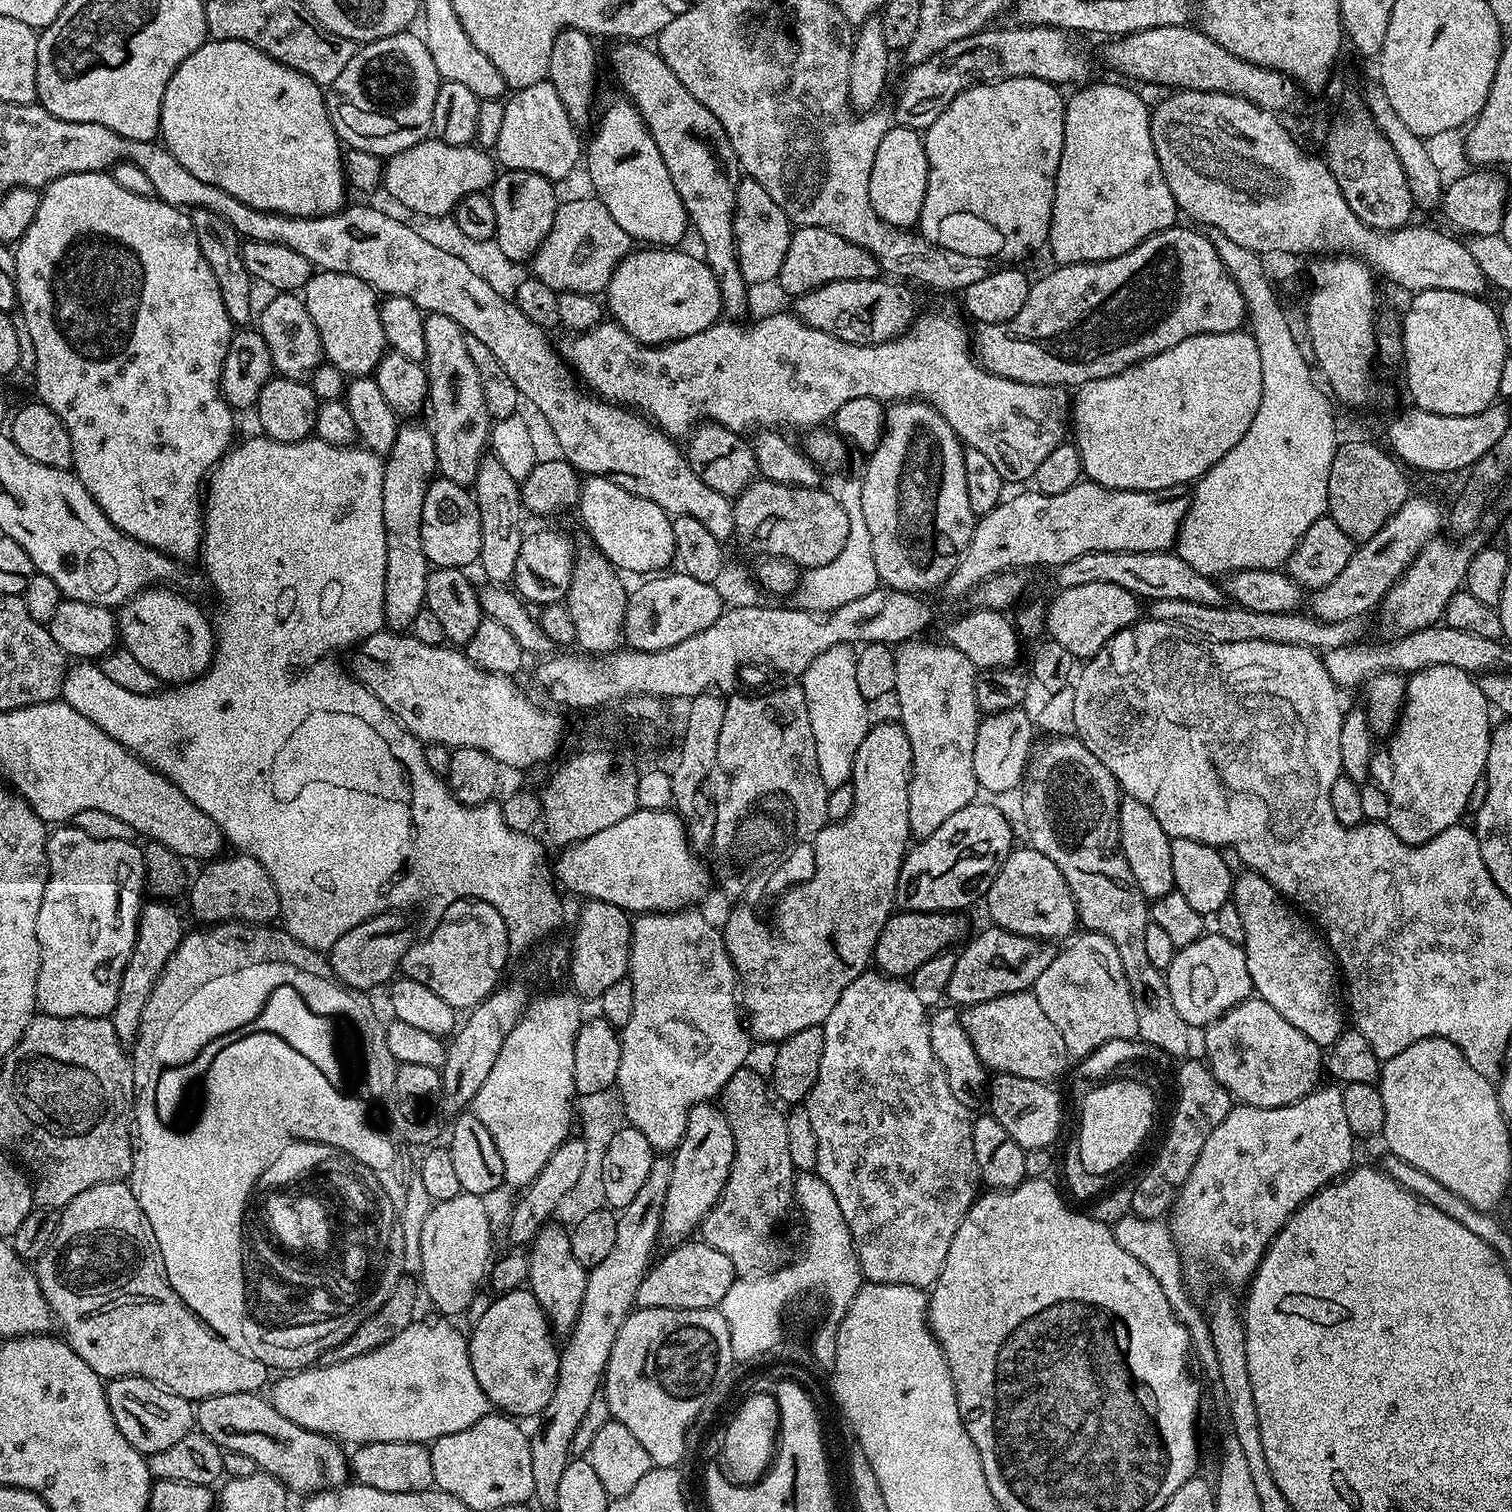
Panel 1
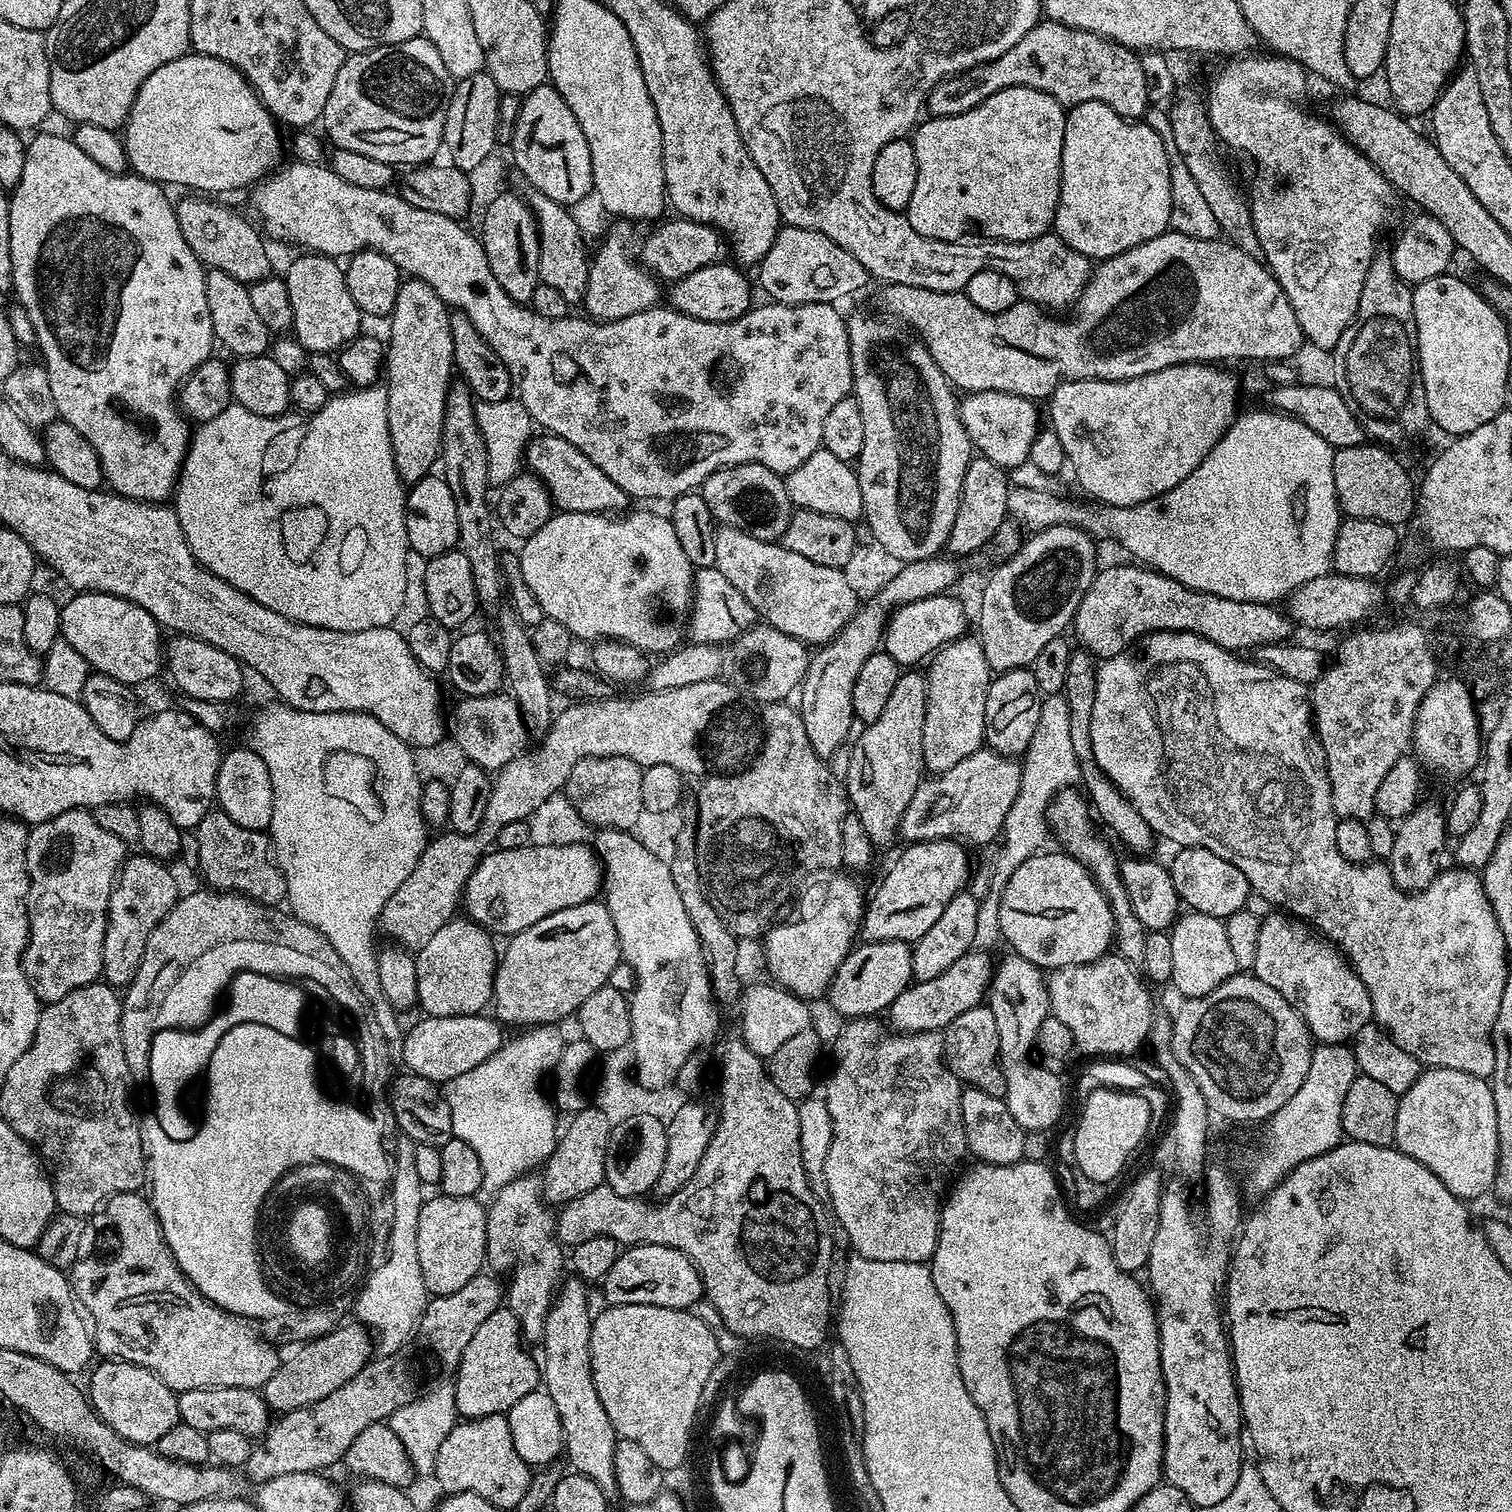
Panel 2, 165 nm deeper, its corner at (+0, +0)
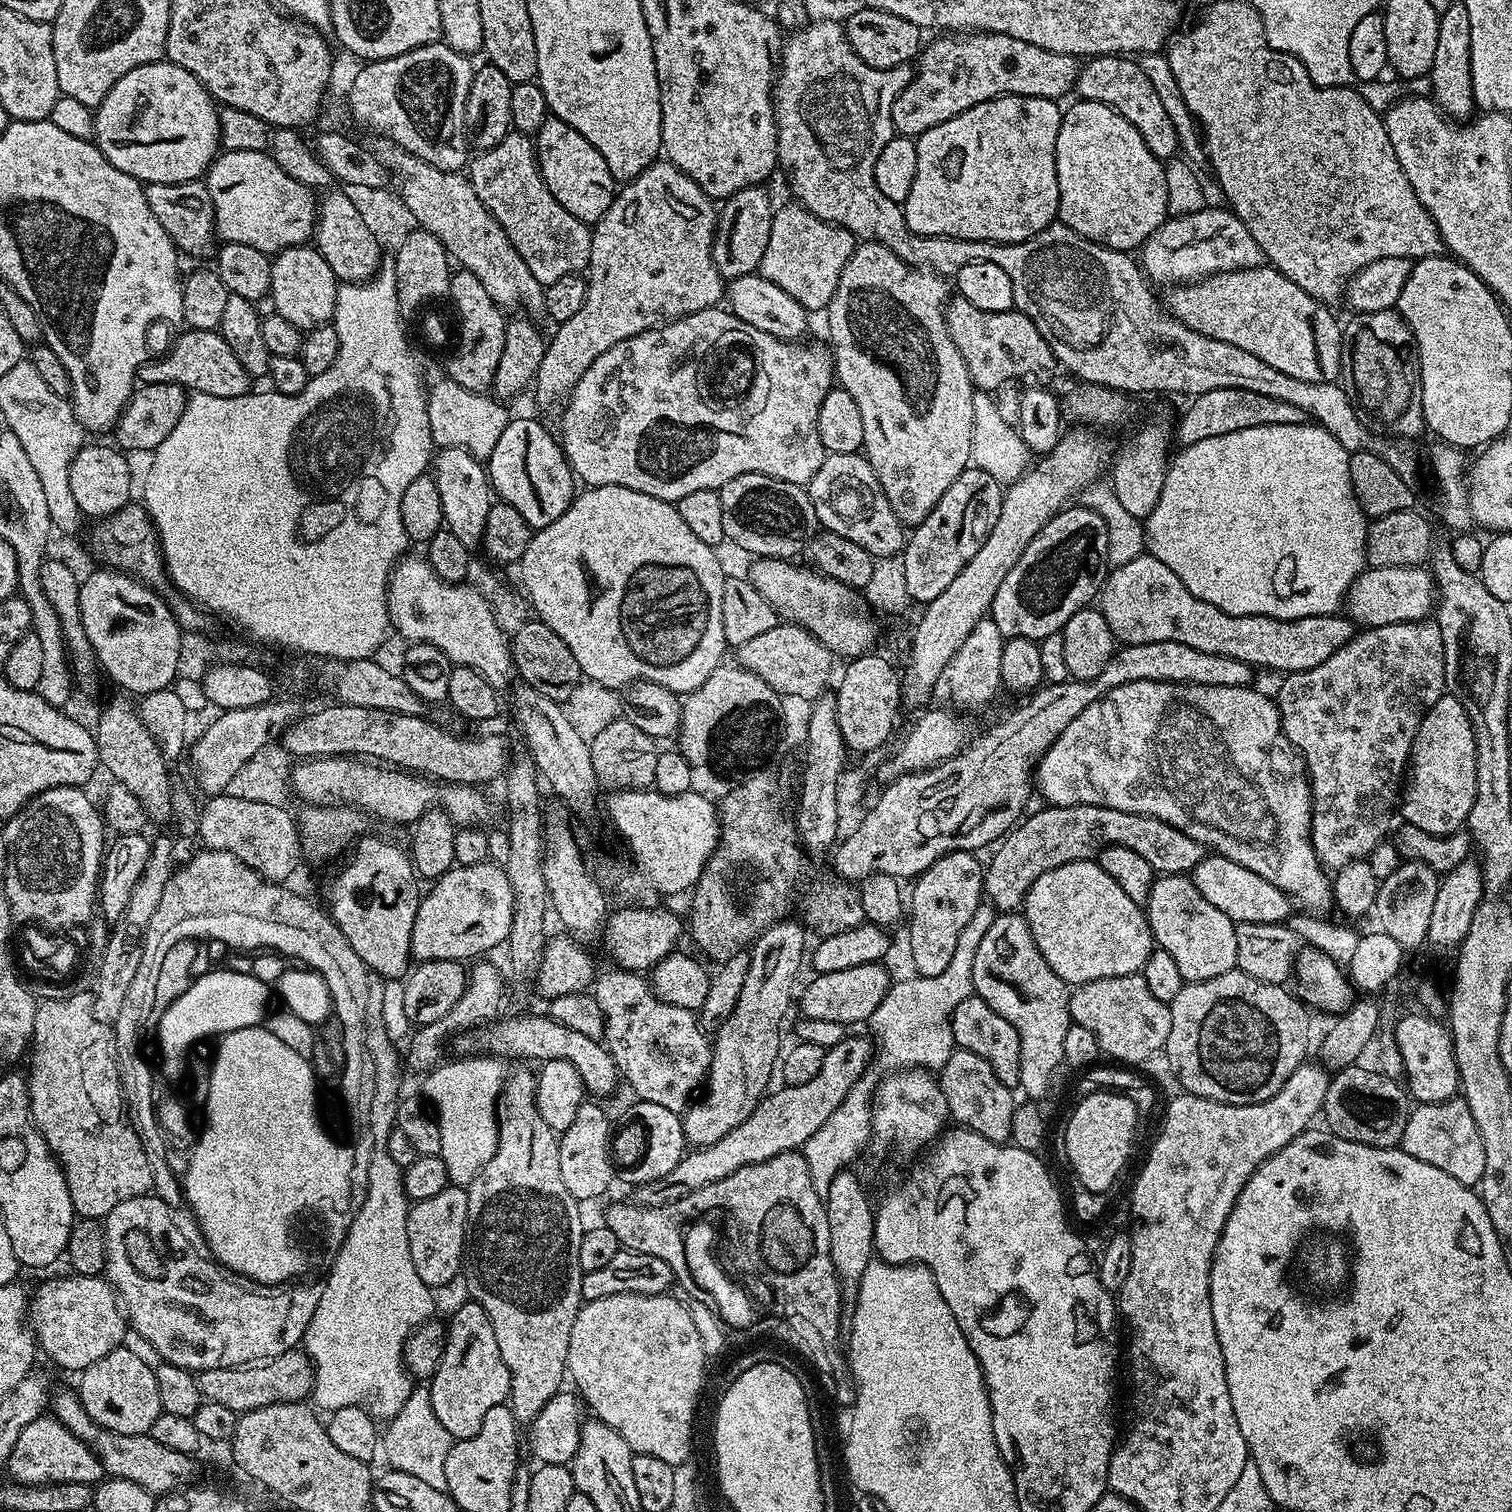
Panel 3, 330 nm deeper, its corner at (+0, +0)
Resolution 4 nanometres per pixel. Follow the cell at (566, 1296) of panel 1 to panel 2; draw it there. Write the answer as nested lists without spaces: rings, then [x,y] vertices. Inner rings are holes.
[[[579,1278],[561,1283],[552,1309],[546,1314],[544,1327],[544,1360],[542,1356],[542,1388],[554,1398],[564,1435],[563,1451],[579,1475],[595,1482],[609,1502],[618,1496],[618,1482],[614,1478],[614,1450],[618,1439],[614,1426],[598,1398],[590,1362],[590,1330],[593,1313],[588,1312],[589,1285]]]

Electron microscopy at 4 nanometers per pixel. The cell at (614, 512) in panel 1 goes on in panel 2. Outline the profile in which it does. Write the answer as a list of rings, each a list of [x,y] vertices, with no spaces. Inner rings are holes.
[[[536,434],[529,440],[526,449],[526,464],[531,475],[540,479],[552,495],[553,505],[560,512],[598,512],[601,514],[616,514],[627,509],[630,497],[609,478],[602,474],[578,446],[570,446],[566,438],[558,438],[551,434]]]

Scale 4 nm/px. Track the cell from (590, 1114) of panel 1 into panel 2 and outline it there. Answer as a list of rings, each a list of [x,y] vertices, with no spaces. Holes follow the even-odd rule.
[[[630,1046],[619,1047],[618,1050],[608,1052],[603,1060],[602,1074],[596,1088],[594,1104],[602,1110],[602,1114],[612,1126],[626,1122],[627,1119],[637,1114],[650,1112],[654,1112],[655,1117],[666,1124],[678,1114],[678,1111],[682,1110],[683,1106],[695,1101],[701,1095],[702,1088],[688,1088],[677,1076],[671,1083],[656,1089],[648,1089],[639,1082],[636,1083],[633,1074],[635,1060]]]

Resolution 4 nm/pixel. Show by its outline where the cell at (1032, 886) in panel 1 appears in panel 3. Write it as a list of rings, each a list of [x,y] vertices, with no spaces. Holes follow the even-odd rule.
[[[1095,859],[1075,860],[1066,866],[1046,870],[1024,895],[1022,915],[1030,926],[1030,934],[1034,934],[1038,950],[1042,950],[1042,958],[1050,962],[1050,970],[1069,986],[1115,976],[1135,976],[1143,969],[1154,947],[1145,909],[1135,904]]]

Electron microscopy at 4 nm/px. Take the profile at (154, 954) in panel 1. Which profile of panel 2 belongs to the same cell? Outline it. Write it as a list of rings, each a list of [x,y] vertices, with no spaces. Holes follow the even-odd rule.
[[[143,854],[129,855],[116,873],[116,885],[112,888],[108,903],[108,921],[102,942],[102,976],[107,983],[117,990],[127,989],[134,974],[146,954],[146,942],[150,934],[170,914],[182,889],[176,885],[176,876],[169,865],[162,860]]]

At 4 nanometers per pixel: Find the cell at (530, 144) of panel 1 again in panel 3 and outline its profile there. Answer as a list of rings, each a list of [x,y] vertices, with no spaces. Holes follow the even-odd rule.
[[[549,118],[534,137],[536,161],[540,163],[540,173],[554,198],[574,214],[584,224],[595,226],[610,210],[618,191],[618,182],[610,174],[610,166],[606,166],[606,158],[598,154],[578,130],[574,130],[566,122]]]

